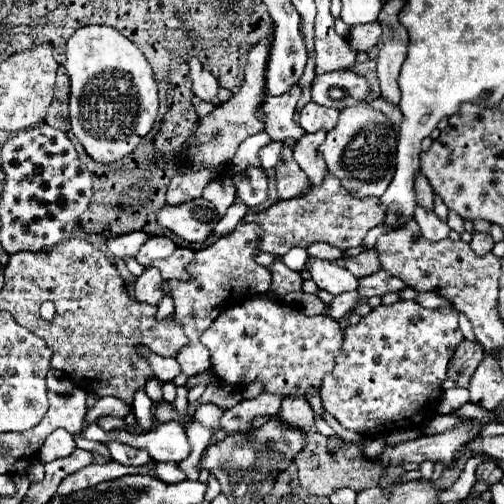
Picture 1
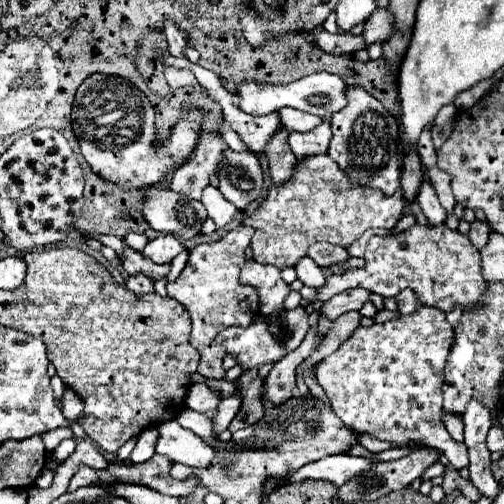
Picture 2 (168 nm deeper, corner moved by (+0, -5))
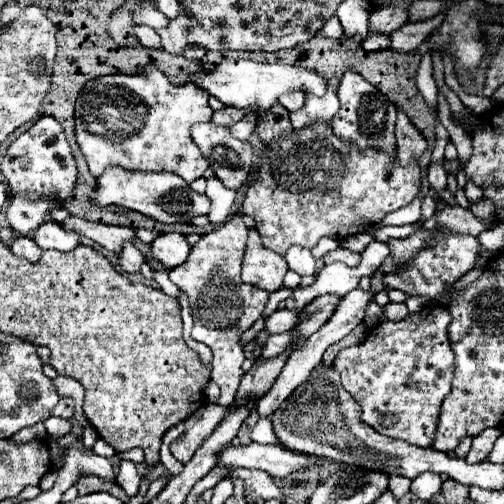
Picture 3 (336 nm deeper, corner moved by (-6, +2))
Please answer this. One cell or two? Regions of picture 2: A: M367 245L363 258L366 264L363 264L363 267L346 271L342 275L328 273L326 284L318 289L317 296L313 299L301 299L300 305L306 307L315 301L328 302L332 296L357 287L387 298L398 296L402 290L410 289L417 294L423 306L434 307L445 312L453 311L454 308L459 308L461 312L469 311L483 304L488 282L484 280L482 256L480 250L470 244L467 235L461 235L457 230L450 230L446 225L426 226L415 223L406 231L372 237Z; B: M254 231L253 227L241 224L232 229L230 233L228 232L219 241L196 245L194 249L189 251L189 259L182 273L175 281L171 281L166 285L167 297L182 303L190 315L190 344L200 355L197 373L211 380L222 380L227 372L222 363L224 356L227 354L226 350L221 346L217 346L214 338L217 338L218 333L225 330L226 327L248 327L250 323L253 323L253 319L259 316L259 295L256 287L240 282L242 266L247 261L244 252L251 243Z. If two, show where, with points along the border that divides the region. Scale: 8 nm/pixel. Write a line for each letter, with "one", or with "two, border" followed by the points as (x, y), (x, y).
A: one
B: one

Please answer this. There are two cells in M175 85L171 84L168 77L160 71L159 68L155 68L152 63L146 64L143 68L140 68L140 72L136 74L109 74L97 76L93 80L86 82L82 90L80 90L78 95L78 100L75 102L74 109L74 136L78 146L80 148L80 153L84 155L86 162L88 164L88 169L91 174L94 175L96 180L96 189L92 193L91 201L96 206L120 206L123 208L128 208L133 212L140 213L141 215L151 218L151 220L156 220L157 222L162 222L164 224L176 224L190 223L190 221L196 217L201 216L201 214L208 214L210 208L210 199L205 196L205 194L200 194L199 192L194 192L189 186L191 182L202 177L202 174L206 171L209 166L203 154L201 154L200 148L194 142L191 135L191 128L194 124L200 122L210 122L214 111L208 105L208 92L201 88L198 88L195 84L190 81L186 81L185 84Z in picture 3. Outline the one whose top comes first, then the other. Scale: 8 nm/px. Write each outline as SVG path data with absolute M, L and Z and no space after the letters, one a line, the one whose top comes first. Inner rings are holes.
M152 63L140 68L136 74L101 75L86 82L75 102L74 136L89 172L97 177L111 166L121 166L132 171L170 172L180 176L188 185L202 177L209 163L194 142L191 128L200 122L210 122L214 111L208 105L208 92L190 81L181 85L171 84L168 77Z
M121 166L107 167L95 177L96 189L91 201L96 206L120 206L164 224L190 223L201 214L208 214L210 199L194 192L184 179L170 172L142 172L126 170Z

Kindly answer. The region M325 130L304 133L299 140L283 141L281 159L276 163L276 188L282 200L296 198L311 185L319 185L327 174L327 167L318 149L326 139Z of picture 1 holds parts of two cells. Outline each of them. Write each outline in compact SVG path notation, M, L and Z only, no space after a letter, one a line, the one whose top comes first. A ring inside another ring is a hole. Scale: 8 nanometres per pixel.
M325 130L304 133L299 140L292 142L293 158L310 179L311 185L319 185L327 174L327 167L318 149L326 139Z
M290 140L283 141L281 159L276 163L276 188L282 200L296 198L310 189L311 182L298 162L293 158L293 145Z

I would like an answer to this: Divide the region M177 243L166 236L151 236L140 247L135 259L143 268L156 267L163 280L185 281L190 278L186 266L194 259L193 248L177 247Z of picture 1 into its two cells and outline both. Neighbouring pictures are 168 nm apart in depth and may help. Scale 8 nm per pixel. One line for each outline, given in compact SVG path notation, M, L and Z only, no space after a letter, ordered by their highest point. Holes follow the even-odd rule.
M151 236L140 247L135 259L139 262L143 268L151 267L151 262L156 259L166 259L176 250L177 243L166 236Z
M176 247L176 250L166 259L156 259L151 262L151 267L160 270L163 280L185 281L190 278L186 271L186 266L194 259L195 250L193 248Z

